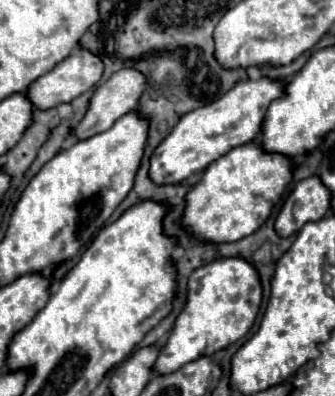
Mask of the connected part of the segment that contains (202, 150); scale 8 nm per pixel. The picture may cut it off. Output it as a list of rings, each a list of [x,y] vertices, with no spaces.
[[[261,77],[257,81],[247,79],[237,83],[217,101],[185,113],[179,119],[179,123],[171,129],[171,133],[153,151],[149,161],[149,179],[155,185],[181,183],[189,179],[193,173],[203,171],[209,163],[217,161],[231,149],[253,141],[261,131],[261,123],[271,101],[281,97],[281,93],[283,85],[279,81],[271,81],[267,77]]]

